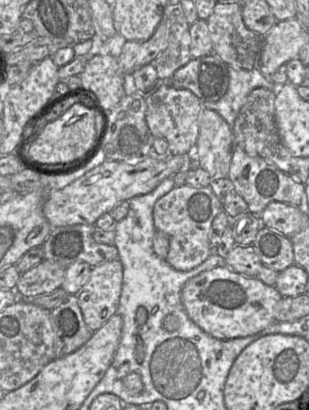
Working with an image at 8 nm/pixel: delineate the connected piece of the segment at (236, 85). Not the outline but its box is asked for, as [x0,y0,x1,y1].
[202,67,278,127]

